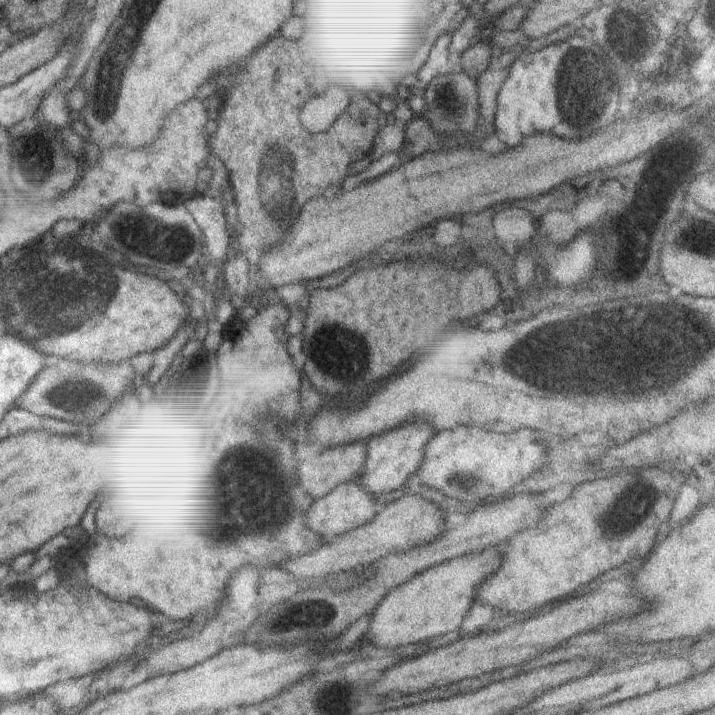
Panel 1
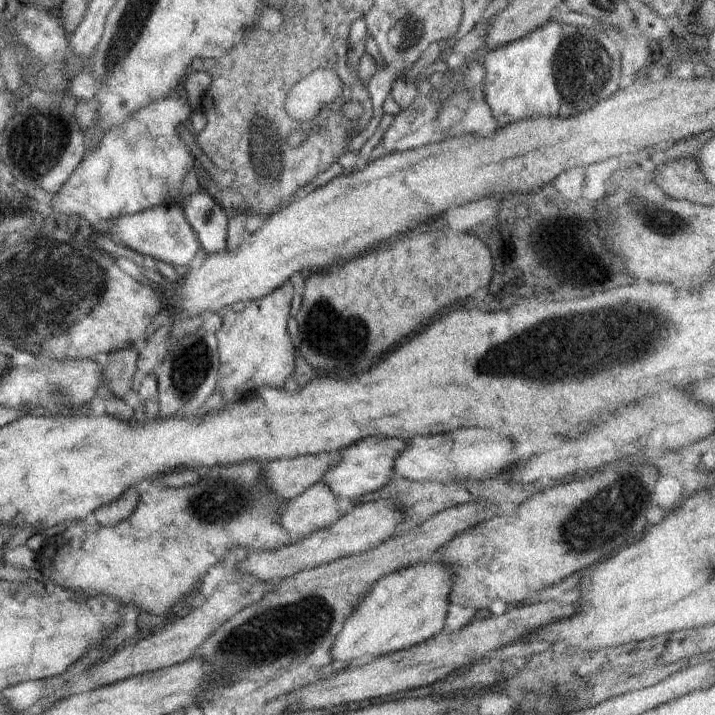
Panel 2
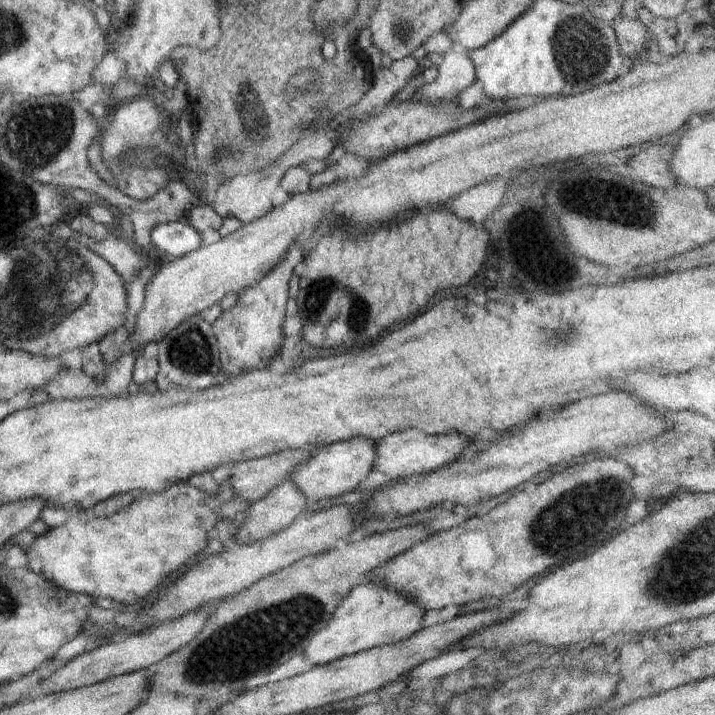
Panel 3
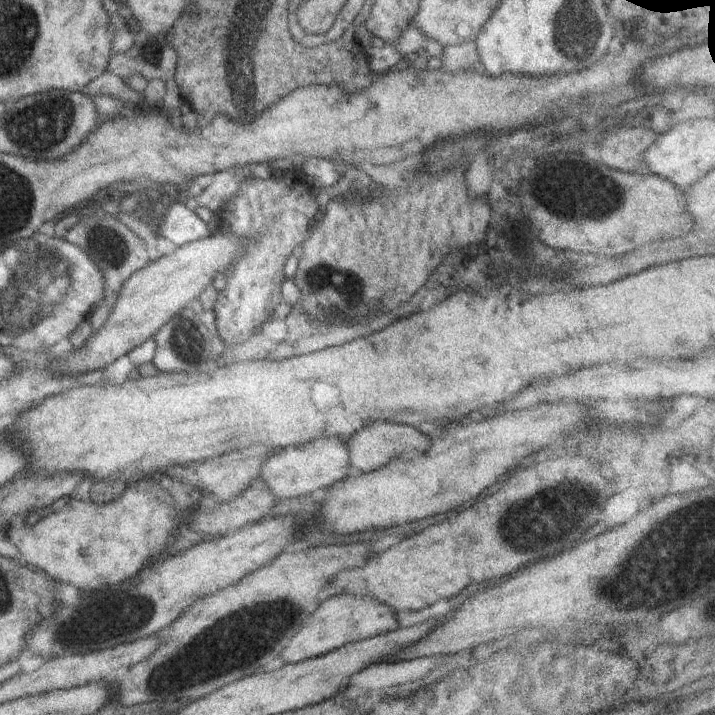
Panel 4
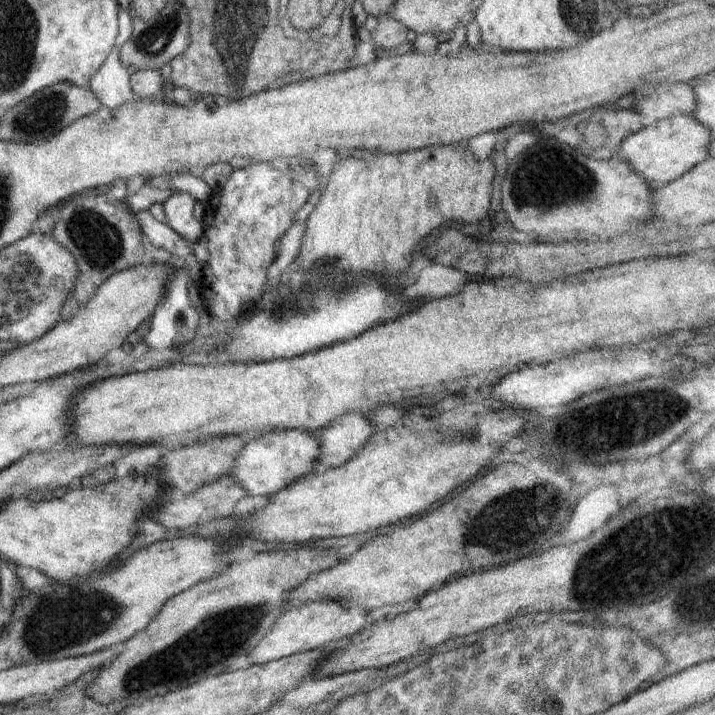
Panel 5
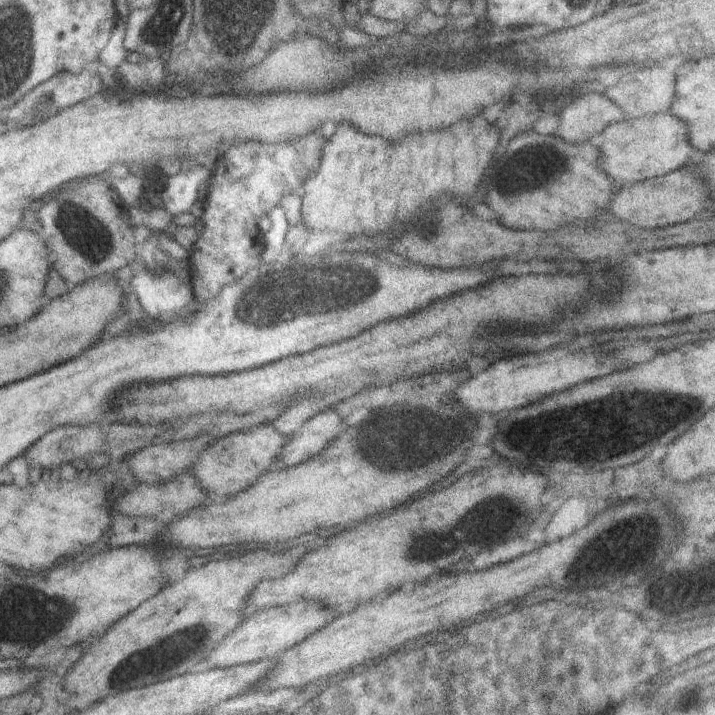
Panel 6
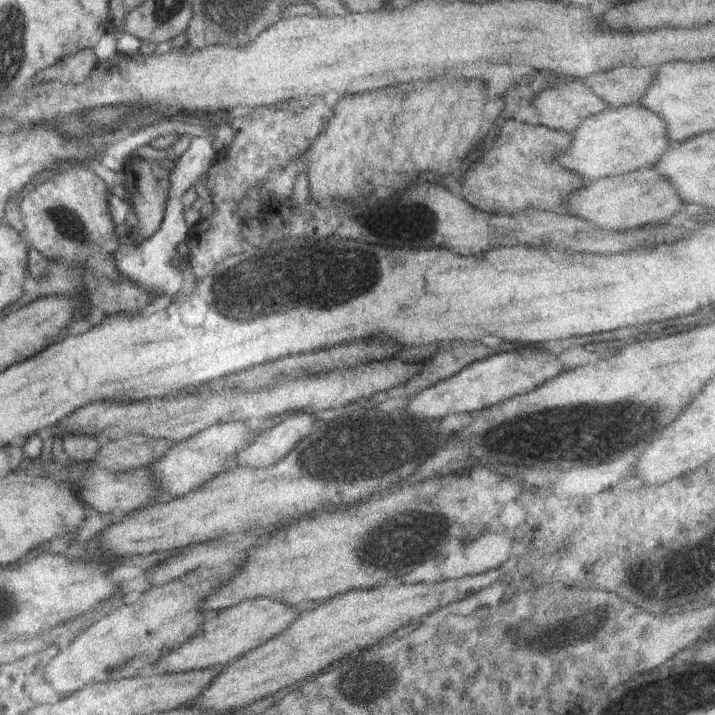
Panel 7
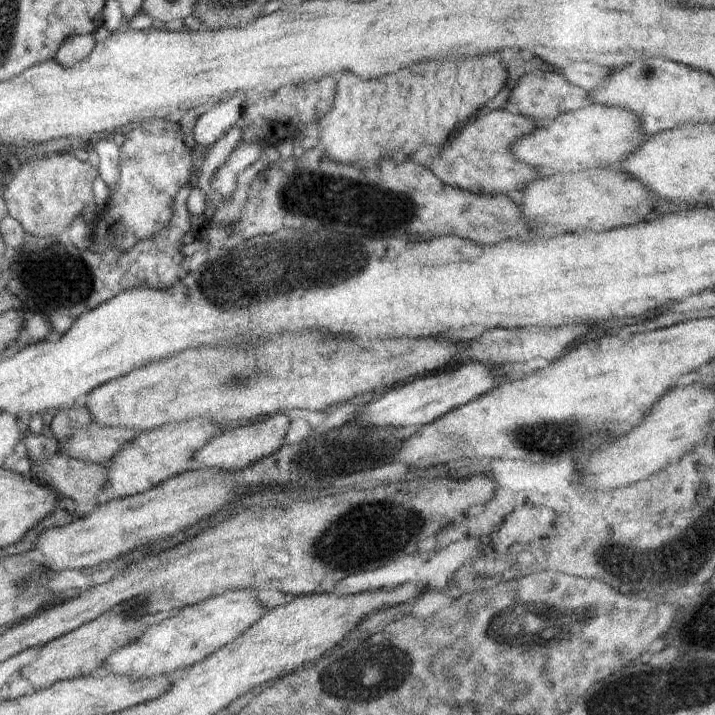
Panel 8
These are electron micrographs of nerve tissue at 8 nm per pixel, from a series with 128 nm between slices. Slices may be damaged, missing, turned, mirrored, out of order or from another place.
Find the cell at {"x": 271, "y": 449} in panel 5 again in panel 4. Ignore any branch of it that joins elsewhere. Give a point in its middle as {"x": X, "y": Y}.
{"x": 320, "y": 465}

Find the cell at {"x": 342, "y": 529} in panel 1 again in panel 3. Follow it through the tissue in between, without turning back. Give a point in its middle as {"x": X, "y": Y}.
{"x": 287, "y": 504}

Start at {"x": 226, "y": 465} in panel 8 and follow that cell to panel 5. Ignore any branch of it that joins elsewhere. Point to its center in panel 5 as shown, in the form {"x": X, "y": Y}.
{"x": 349, "y": 436}

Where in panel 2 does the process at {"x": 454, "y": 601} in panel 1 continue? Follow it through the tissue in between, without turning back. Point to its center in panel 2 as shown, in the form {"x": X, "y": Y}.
{"x": 412, "y": 606}

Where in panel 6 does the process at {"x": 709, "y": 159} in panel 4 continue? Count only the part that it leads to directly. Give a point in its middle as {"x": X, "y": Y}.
{"x": 636, "y": 149}

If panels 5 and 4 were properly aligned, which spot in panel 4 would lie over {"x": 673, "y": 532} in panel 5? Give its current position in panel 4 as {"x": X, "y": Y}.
{"x": 673, "y": 532}

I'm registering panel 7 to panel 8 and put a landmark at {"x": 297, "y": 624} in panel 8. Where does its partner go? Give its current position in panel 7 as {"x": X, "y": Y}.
{"x": 297, "y": 624}

